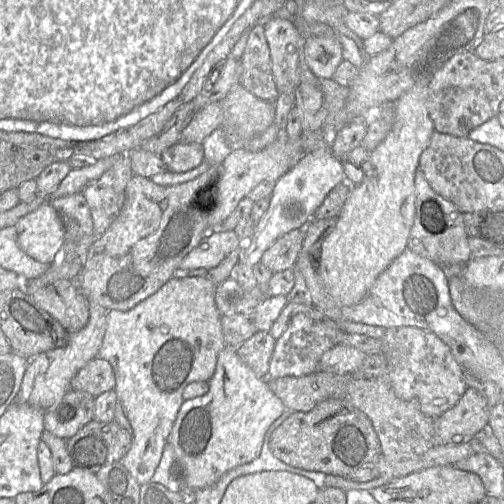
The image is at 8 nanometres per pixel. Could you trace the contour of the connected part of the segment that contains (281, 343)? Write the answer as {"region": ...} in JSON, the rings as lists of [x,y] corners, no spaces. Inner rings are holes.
{"region":[[[304,313],[297,314],[287,330],[276,340],[272,353],[268,377],[276,379],[286,376],[301,377],[317,371],[322,355],[344,341],[344,332],[336,321],[329,318],[315,320]]]}

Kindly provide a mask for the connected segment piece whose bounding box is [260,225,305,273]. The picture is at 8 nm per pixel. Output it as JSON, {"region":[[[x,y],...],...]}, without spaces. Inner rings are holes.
{"region":[[[305,225],[279,239],[263,254],[260,262],[272,273],[292,269],[302,249],[305,238]]]}

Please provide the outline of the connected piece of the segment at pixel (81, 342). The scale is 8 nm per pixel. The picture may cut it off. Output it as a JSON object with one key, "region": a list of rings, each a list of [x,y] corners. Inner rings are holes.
{"region":[[[88,299],[89,320],[79,331],[69,333],[65,346],[40,353],[29,360],[15,401],[36,406],[42,410],[55,405],[67,391],[75,374],[97,357],[107,325],[107,310]]]}

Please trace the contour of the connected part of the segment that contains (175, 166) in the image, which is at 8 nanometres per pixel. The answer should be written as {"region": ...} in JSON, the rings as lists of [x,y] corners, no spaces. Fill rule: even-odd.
{"region":[[[178,142],[165,149],[160,157],[168,171],[183,173],[196,168],[203,162],[204,148],[201,143]]]}

